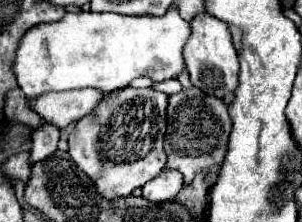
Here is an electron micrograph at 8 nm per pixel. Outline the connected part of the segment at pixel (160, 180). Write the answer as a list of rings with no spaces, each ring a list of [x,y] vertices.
[[[164,169],[160,175],[156,175],[154,179],[150,179],[142,187],[142,197],[148,199],[148,201],[152,201],[152,203],[172,201],[180,193],[182,185],[184,185],[184,179],[182,179],[182,175],[178,171]]]

